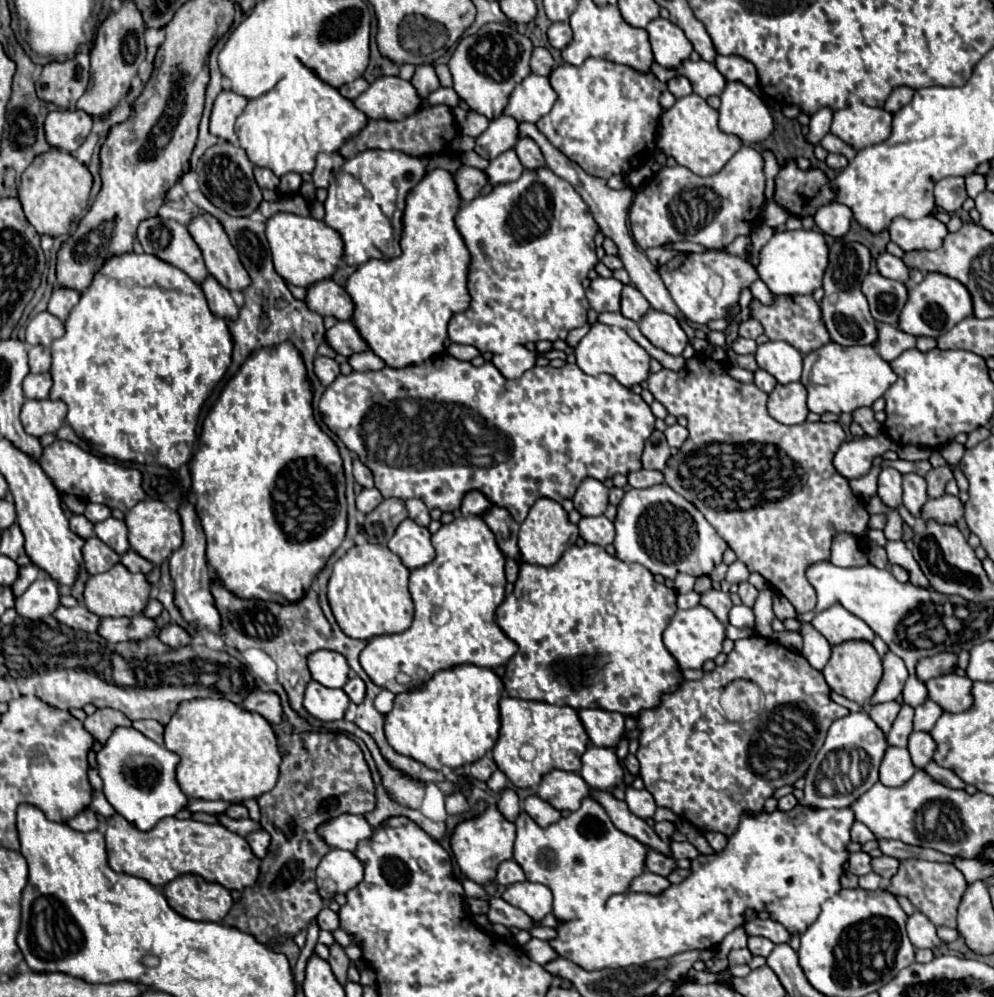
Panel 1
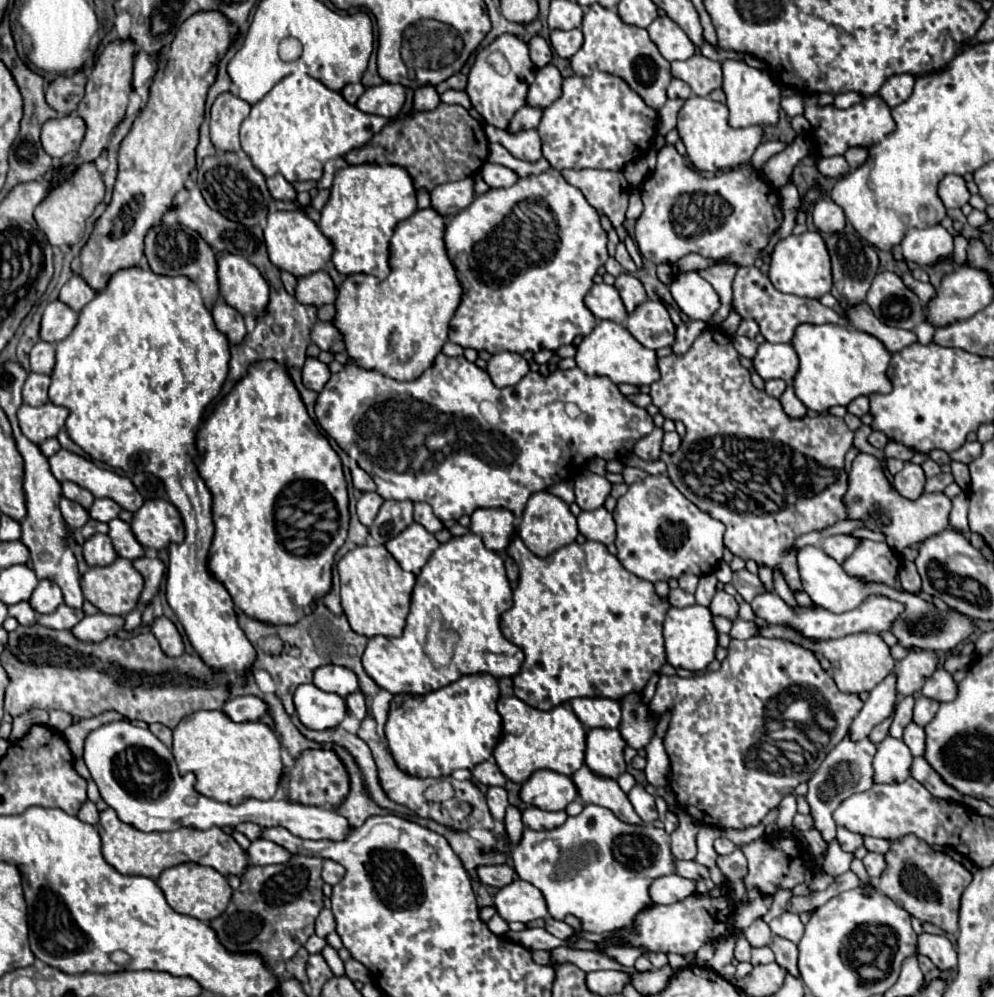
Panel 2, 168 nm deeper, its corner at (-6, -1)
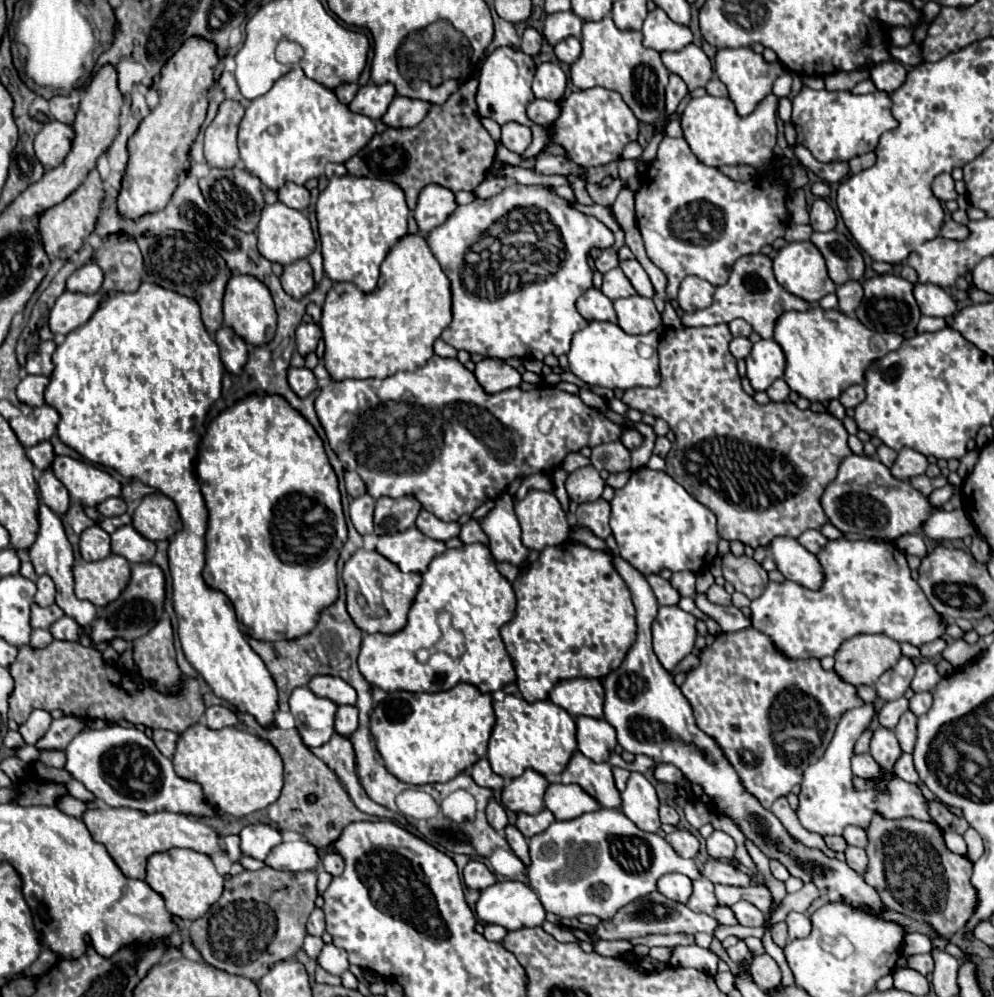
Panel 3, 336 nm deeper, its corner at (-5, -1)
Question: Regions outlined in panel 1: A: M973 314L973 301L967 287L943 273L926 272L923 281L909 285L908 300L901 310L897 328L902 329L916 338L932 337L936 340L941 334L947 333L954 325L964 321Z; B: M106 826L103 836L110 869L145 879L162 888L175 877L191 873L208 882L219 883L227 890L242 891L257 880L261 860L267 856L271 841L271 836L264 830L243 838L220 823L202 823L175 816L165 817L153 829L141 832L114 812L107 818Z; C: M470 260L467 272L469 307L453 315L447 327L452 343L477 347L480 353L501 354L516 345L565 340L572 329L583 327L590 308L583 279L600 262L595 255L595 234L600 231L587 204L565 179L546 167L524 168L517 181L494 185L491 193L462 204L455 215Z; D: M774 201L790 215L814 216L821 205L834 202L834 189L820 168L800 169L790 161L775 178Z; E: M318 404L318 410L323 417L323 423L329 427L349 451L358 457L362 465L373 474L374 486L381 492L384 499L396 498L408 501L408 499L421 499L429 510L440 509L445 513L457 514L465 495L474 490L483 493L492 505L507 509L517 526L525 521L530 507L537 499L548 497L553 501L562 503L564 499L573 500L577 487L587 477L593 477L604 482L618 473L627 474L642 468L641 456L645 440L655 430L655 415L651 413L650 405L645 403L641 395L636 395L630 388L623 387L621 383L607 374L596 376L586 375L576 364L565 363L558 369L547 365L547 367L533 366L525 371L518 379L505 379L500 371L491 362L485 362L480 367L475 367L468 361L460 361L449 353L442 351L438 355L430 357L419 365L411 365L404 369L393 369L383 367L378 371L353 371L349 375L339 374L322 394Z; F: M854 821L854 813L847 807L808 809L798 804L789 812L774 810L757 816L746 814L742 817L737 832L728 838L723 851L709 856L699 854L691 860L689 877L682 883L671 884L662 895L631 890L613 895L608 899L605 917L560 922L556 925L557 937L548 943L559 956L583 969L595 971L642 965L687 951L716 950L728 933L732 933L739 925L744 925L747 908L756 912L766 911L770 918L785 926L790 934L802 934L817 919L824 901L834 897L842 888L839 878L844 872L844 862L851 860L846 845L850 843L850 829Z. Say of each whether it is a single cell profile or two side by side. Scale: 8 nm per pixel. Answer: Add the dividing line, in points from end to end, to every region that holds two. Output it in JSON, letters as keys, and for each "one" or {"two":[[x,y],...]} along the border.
{"A":"one","B":{"two":[[246,838],[245,840],[250,851],[260,860]]},"C":"one","D":"one","E":"one","F":"one"}

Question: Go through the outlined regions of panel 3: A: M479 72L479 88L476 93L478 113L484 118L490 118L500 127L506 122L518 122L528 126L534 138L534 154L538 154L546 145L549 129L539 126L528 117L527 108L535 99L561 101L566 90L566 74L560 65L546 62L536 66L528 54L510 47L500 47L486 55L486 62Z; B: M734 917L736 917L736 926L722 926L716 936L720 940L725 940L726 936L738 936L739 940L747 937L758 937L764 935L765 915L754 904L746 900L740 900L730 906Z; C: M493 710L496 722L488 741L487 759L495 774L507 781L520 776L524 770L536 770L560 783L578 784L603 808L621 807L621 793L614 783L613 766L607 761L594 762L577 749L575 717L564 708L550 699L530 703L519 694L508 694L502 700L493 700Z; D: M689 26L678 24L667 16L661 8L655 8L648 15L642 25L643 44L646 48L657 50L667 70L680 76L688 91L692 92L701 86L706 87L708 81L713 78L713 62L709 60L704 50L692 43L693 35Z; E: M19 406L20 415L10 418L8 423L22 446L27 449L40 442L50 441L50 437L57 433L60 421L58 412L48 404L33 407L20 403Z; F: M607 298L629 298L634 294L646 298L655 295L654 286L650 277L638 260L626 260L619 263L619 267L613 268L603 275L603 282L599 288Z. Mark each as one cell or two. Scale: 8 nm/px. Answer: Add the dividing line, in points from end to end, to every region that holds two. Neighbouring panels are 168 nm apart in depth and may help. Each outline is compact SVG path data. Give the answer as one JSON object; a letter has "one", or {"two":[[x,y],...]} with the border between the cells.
{"A":{"two":[[537,67],[530,85],[531,92],[535,98]]},"B":{"two":[[737,924],[740,923],[744,926],[763,925]]},"C":{"two":[[577,749],[571,755],[557,778]]},"D":{"two":[[691,43],[675,51],[664,50],[660,53]]},"E":"one","F":{"two":[[619,267],[628,280],[637,293]]}}

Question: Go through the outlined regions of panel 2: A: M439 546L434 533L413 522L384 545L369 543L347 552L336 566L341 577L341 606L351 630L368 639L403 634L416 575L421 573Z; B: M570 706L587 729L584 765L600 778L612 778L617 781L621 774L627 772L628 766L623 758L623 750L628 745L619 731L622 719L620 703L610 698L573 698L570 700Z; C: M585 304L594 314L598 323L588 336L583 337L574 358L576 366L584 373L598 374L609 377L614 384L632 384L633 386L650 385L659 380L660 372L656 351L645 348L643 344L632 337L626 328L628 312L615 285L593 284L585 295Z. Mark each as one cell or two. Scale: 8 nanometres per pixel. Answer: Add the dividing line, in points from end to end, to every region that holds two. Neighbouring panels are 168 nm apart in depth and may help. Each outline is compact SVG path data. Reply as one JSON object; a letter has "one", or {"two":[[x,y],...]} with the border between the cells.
{"A":{"two":[[384,545],[392,557],[405,570],[411,571],[415,575]]},"B":{"two":[[618,729],[592,727],[587,730]]},"C":{"two":[[598,321],[600,319],[611,319],[624,324]]}}

